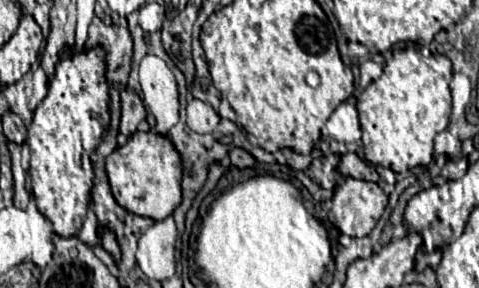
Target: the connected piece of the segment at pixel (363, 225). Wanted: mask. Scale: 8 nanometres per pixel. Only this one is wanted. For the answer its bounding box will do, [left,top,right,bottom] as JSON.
[331,178,387,236]

